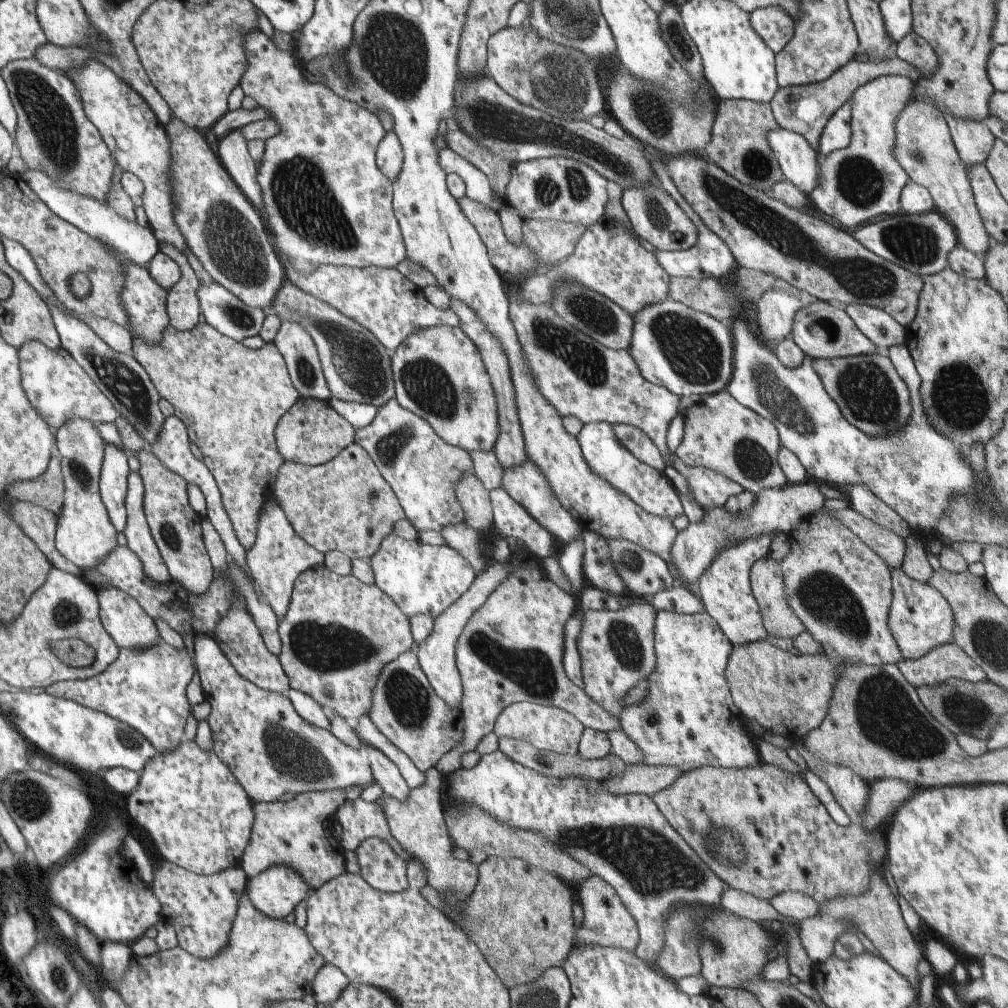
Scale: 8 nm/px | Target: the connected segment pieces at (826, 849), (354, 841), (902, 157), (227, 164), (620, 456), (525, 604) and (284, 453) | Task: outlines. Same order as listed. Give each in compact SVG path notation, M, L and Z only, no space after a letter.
M765 762L763 764L755 764L755 766L747 766L747 768L717 768L706 766L697 768L697 770L691 770L691 772L684 772L679 775L679 778L671 786L664 788L661 792L655 792L650 798L655 802L655 806L663 814L665 820L671 825L671 828L679 833L679 836L687 843L687 846L703 860L707 868L719 880L723 880L732 889L741 890L761 900L769 901L773 896L783 891L806 894L817 903L827 902L827 900L833 900L833 898L841 898L841 896L861 896L869 888L871 870L877 868L879 874L882 874L882 865L886 861L886 840L883 832L880 832L879 829L873 830L873 832L865 832L863 826L860 826L859 823L850 822L845 827L837 826L829 818L827 811L821 806L817 797L814 797L813 793L807 788L807 784L802 779L802 774L791 774L787 770L781 770L781 768Z
M359 797L349 801L344 800L337 808L334 818L341 826L339 844L345 854L352 853L364 838L375 837L385 840L391 850L403 861L411 860L411 856L405 854L395 838L391 836L385 814L375 801L366 802Z
M907 103L897 114L893 128L893 156L901 170L911 182L927 189L934 202L934 210L953 226L957 244L982 258L989 248L990 238L979 218L966 169L955 150L943 114L932 104Z
M232 128L231 132L218 139L217 145L217 156L221 160L221 166L239 187L243 196L256 208L264 223L264 220L268 220L268 214L265 214L261 202L261 188L256 179L256 163L247 152L246 140L241 130Z
M590 422L584 424L579 434L577 434L576 439L577 444L579 444L579 450L583 454L583 460L587 462L587 466L599 478L603 478L611 488L619 490L631 502L635 502L641 510L646 510L647 514L653 514L653 516L662 516L663 518L667 518L667 520L673 520L675 516L684 515L675 490L662 472L663 467L669 466L672 463L669 456L660 456L660 470L639 462L637 458L633 458L627 452L625 446L621 446L620 440L615 438L612 423Z
M526 548L511 550L509 566L513 568L509 576L499 582L487 596L485 602L475 609L465 622L455 643L454 663L462 686L459 710L463 716L463 734L455 748L443 754L434 766L439 774L450 774L460 768L459 758L465 752L474 750L477 742L493 730L495 718L503 708L513 703L535 703L544 707L564 710L574 716L576 723L599 732L621 732L618 721L607 714L599 704L595 704L578 685L573 684L562 666L563 624L577 609L577 601L550 581L543 567L541 557Z
M301 398L283 413L274 428L274 439L277 452L284 461L296 462L304 465L320 465L339 454L345 446L353 443L354 428L351 428L328 402Z

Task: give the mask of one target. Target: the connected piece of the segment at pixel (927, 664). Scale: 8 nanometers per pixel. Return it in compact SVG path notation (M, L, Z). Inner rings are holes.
M955 643L932 648L917 660L901 660L896 666L915 688L919 685L939 685L949 678L971 682L986 680L983 670Z

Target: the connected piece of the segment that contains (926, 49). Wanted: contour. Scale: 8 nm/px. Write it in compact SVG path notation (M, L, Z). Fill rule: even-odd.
M913 31L907 33L896 43L893 54L907 64L911 64L913 68L917 68L921 78L933 76L937 68L937 56L933 48Z

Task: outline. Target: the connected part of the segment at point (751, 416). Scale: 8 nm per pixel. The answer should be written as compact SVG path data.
M723 389L721 392L704 395L697 404L683 410L683 435L675 449L679 461L692 467L703 467L711 472L722 474L725 478L733 480L743 488L743 491L759 494L763 488L779 488L787 482L777 462L779 442L777 430L769 420L759 416L749 408L735 402L729 392Z

